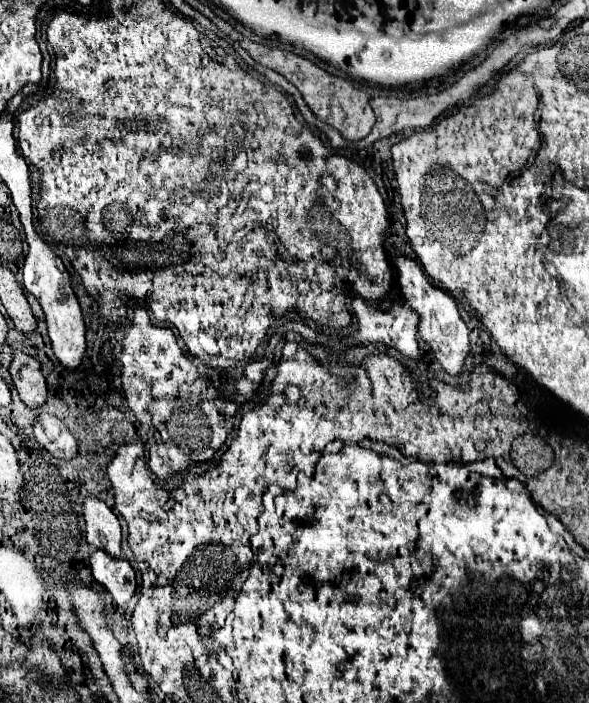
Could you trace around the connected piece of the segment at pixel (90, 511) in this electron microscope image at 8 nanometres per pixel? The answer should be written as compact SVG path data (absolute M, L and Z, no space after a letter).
M87 498L83 504L83 516L87 524L87 542L95 550L103 550L113 558L121 556L121 526L111 508L97 500Z

